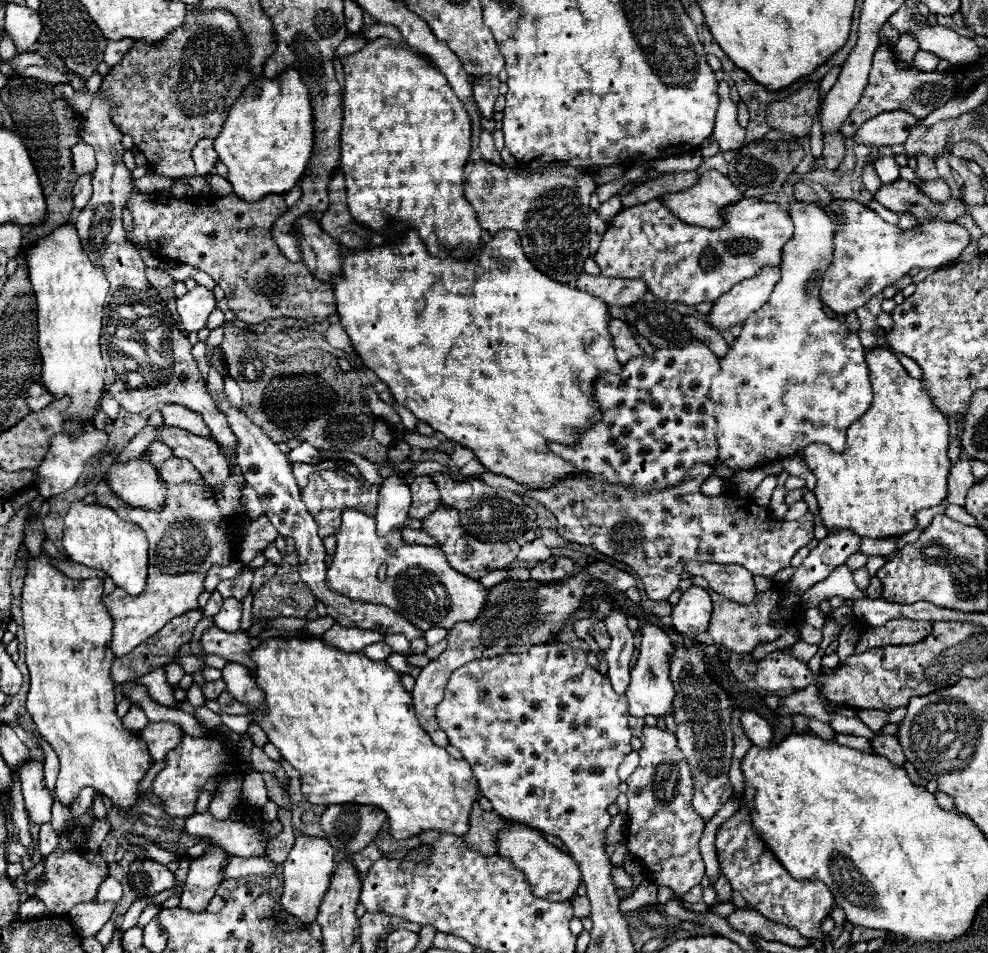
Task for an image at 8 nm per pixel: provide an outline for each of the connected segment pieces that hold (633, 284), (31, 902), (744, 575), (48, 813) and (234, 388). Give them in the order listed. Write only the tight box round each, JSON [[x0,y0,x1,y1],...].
[[576,272,646,306],[18,898,46,920],[686,562,756,604],[20,760,54,824],[224,374,243,408]]

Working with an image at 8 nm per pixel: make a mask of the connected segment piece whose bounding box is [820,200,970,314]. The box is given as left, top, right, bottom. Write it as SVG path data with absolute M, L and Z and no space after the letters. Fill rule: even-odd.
M832 200L834 220L834 258L820 282L820 300L836 314L850 314L862 308L874 294L894 284L916 268L940 268L954 262L970 242L964 226L954 222L926 222L916 230L900 230L884 222L874 210L856 200Z

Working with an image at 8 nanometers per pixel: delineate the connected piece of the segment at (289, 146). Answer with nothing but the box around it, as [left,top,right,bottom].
[214,68,314,202]

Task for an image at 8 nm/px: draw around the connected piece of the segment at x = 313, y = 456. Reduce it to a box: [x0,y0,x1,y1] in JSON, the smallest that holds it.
[288,442,322,464]

